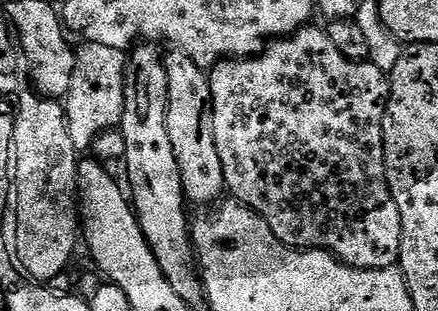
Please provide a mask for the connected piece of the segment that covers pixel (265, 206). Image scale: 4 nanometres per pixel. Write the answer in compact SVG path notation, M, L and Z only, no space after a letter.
M307 25L284 39L273 40L262 48L258 55L248 59L233 57L221 60L209 68L208 76L211 85L211 125L215 135L216 150L220 155L220 165L224 165L224 181L226 191L237 202L255 211L272 229L275 237L286 247L295 249L317 249L335 255L341 263L356 269L388 269L398 262L400 253L400 209L396 209L396 201L390 192L386 180L386 162L384 161L384 141L382 126L386 112L386 100L390 98L390 81L387 72L369 61L355 61L344 57L336 45L326 36L321 26Z

